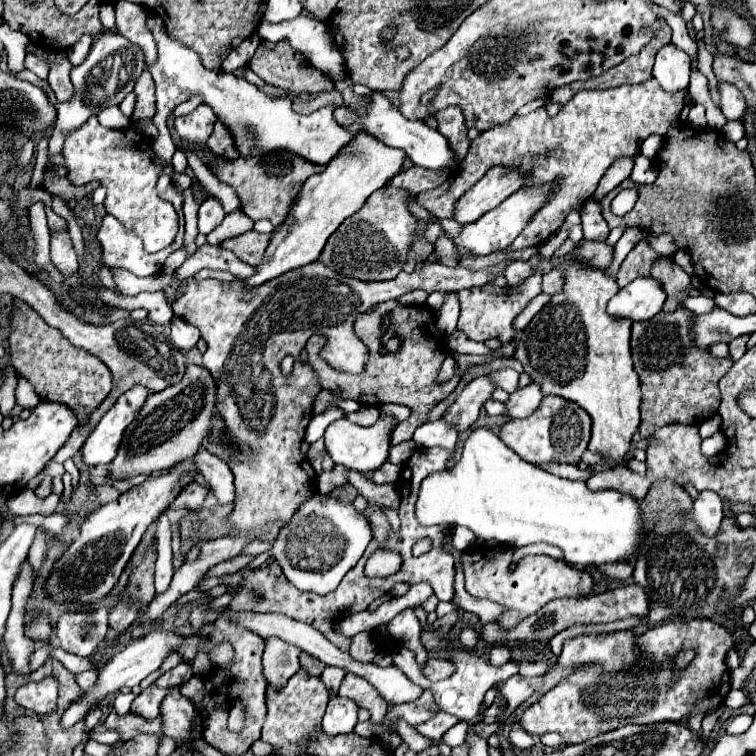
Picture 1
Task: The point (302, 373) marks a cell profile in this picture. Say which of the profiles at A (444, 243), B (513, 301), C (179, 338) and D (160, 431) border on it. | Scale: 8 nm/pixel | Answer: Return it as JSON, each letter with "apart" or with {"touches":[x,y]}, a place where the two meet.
{"A":{"touches":[448,266]},"B":{"touches":[472,286]},"C":{"touches":[190,323]},"D":{"touches":[215,386]}}

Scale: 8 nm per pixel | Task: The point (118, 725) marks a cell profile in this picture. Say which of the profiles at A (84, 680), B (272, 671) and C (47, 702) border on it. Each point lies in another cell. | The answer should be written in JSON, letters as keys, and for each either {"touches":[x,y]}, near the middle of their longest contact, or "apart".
{"A":"apart","B":"apart","C":"apart"}

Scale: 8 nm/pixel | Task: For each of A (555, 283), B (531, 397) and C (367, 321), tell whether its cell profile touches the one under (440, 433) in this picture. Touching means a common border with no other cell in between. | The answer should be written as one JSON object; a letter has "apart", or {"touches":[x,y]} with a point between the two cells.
{"A":"apart","B":"apart","C":{"touches":[416,428]}}

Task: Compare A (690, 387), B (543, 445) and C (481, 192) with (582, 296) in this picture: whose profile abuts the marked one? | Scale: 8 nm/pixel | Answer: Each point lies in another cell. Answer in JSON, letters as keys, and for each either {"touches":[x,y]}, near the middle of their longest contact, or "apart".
{"A":{"touches":[637,376]},"B":{"touches":[577,406]},"C":"apart"}

